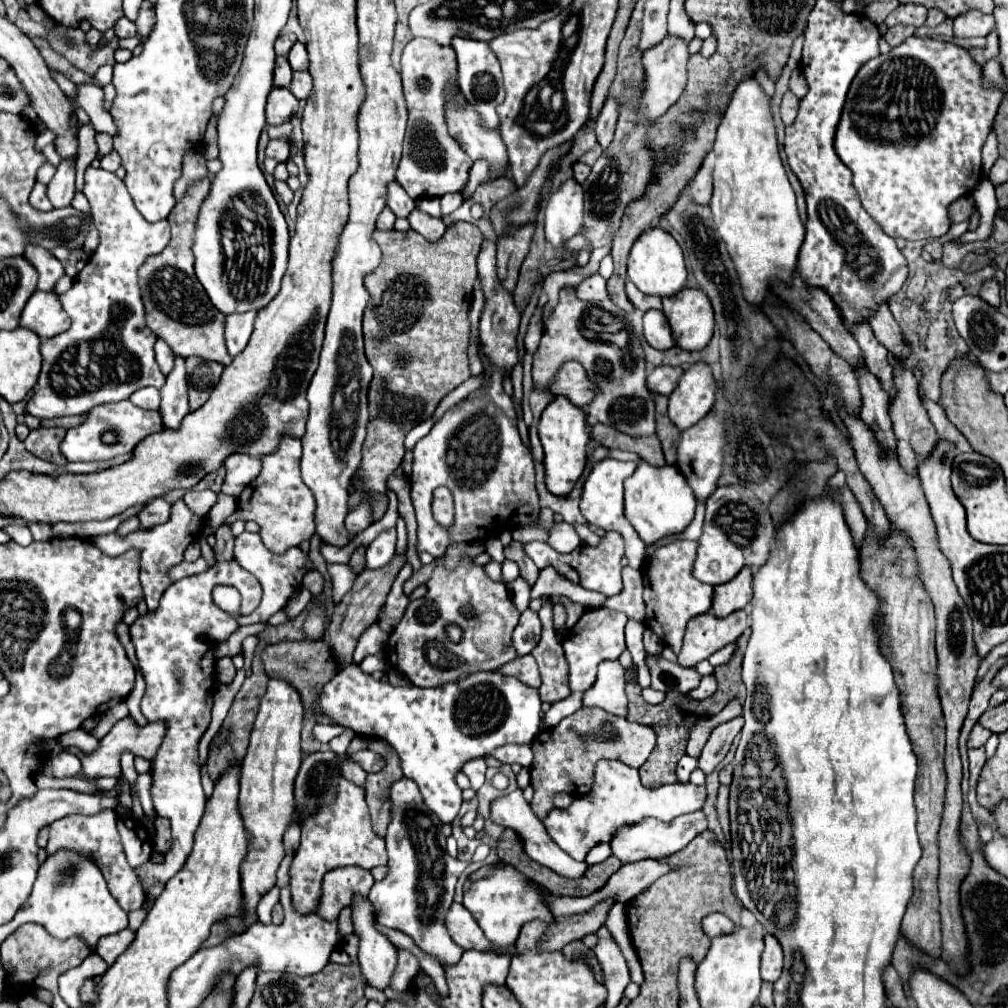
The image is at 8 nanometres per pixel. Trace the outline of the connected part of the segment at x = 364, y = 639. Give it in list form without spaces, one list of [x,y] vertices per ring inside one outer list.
[[[378,622],[370,624],[370,626],[362,632],[362,636],[360,636],[360,640],[358,640],[358,646],[356,646],[356,650],[354,650],[354,662],[360,664],[360,662],[364,660],[364,656],[368,656],[368,654],[378,654],[380,650],[384,650],[384,646],[386,646],[386,642],[388,642],[388,636],[390,636],[390,634],[388,634],[386,630],[382,630]]]

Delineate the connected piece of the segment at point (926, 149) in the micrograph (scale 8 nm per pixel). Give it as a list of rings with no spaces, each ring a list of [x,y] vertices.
[[[910,36],[908,40],[904,40],[900,46],[892,48],[888,54],[880,54],[872,60],[868,60],[860,72],[854,76],[846,102],[844,102],[844,110],[836,128],[836,136],[834,136],[834,150],[840,156],[840,160],[852,170],[854,174],[854,186],[860,194],[862,206],[864,210],[882,226],[882,230],[892,236],[892,238],[906,238],[906,240],[924,240],[924,238],[938,238],[944,236],[950,228],[950,220],[948,220],[948,206],[966,196],[972,194],[972,190],[976,188],[976,184],[982,178],[982,162],[980,162],[980,154],[982,154],[982,146],[986,142],[988,130],[992,126],[992,120],[996,116],[998,104],[1002,100],[1002,92],[992,88],[986,90],[982,88],[982,70],[980,66],[970,58],[968,50],[952,44],[952,42],[944,42],[944,40],[934,40],[934,38],[918,38],[918,36]]]

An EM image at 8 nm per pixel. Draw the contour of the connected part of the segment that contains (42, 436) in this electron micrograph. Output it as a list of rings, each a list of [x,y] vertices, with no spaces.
[[[36,428],[28,434],[28,438],[24,440],[24,446],[28,452],[32,452],[34,456],[48,460],[48,462],[56,462],[58,466],[64,466],[66,460],[60,454],[60,440],[64,438],[64,428]]]

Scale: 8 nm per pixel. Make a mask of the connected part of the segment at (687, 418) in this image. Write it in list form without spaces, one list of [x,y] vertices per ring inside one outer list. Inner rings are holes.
[[[704,362],[688,368],[668,400],[668,416],[672,424],[678,430],[694,426],[712,408],[712,368]]]

